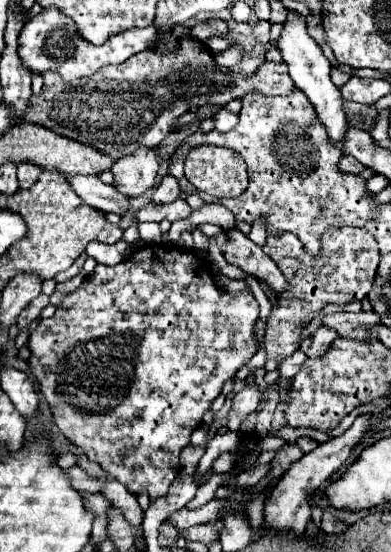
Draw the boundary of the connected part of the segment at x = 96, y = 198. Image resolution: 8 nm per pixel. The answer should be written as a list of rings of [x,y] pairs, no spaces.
[[[66,175],[66,181],[70,181],[72,189],[78,193],[78,197],[82,197],[86,201],[86,205],[104,209],[104,213],[122,215],[130,207],[128,199],[118,195],[112,189],[112,185],[102,183],[98,177],[82,177],[82,175],[68,177]]]

